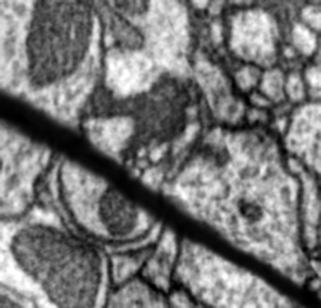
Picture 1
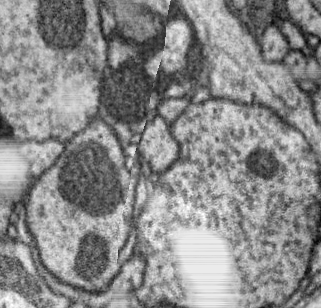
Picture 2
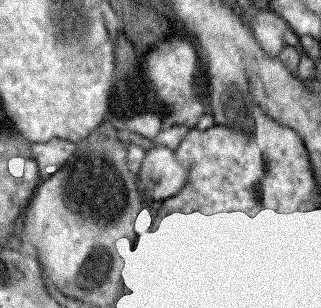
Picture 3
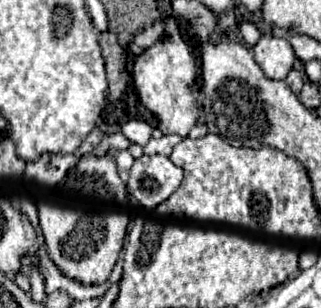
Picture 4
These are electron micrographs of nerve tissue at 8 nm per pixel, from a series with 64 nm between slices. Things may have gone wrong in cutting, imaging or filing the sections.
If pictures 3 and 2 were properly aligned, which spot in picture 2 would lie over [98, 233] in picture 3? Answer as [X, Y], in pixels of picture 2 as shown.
[91, 230]

